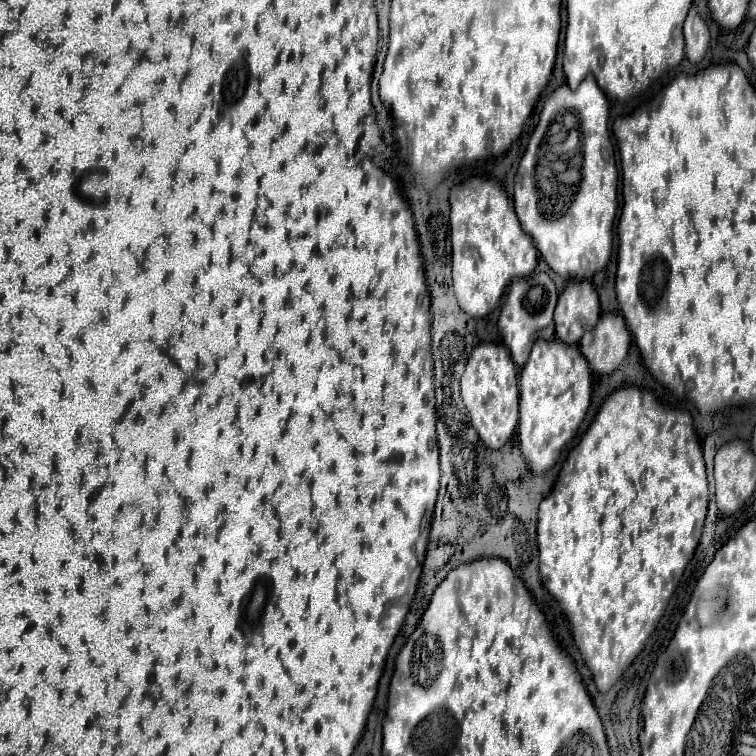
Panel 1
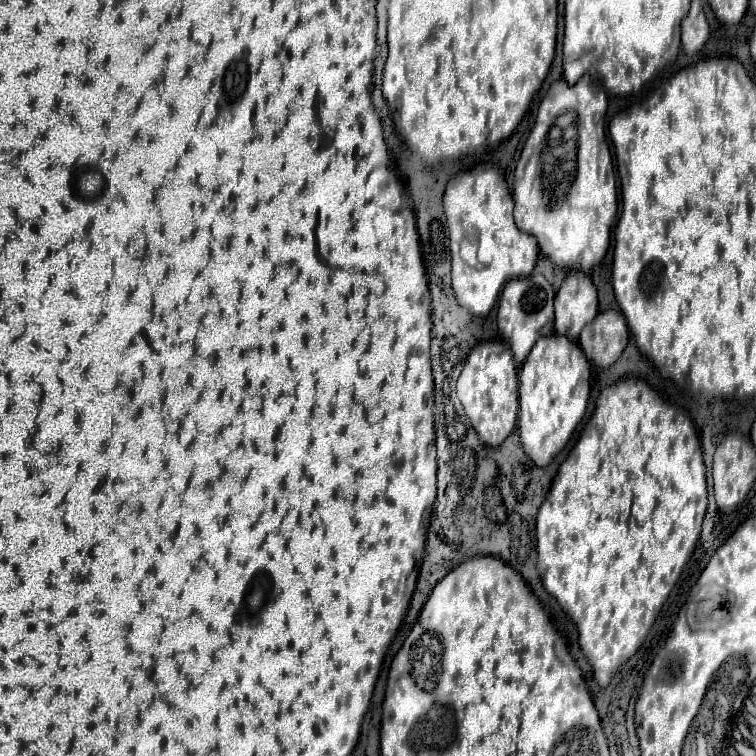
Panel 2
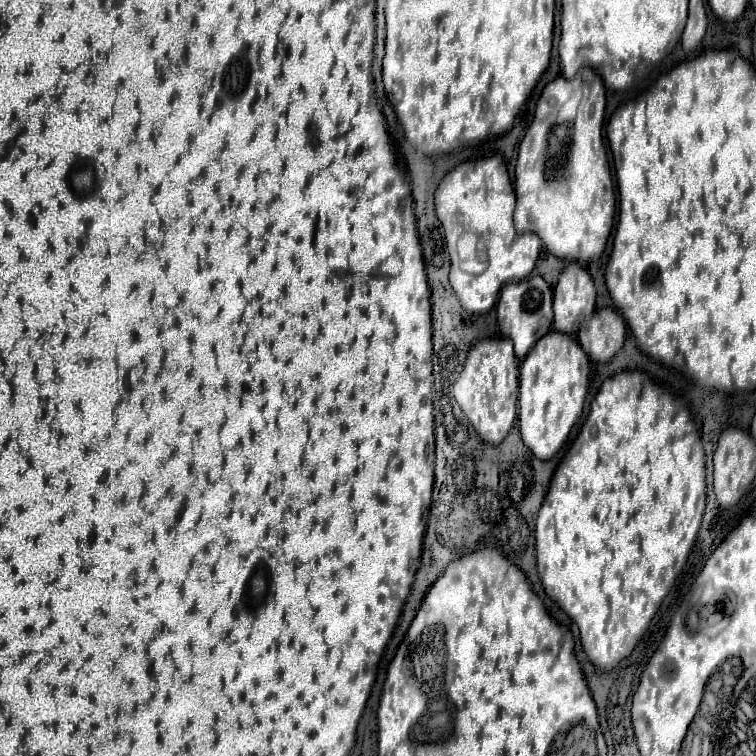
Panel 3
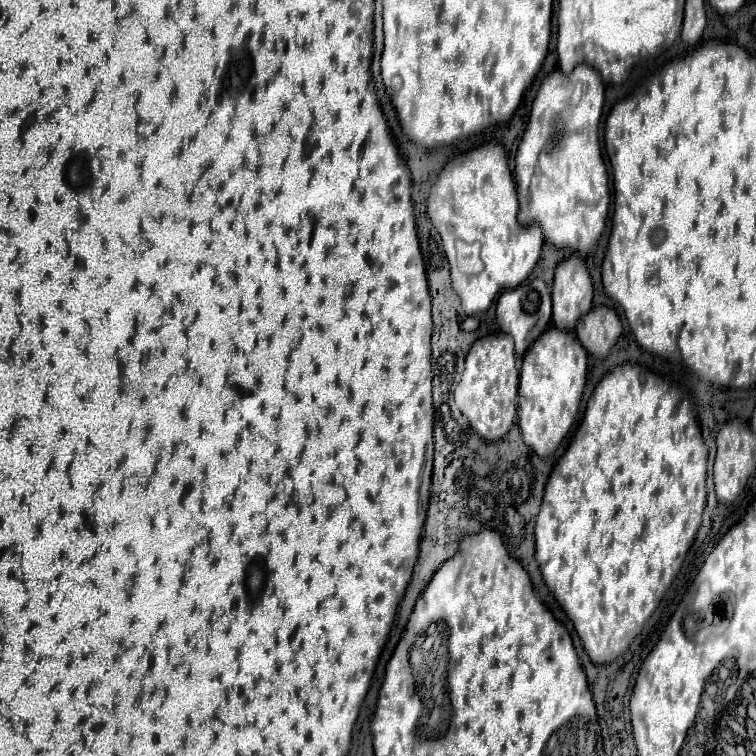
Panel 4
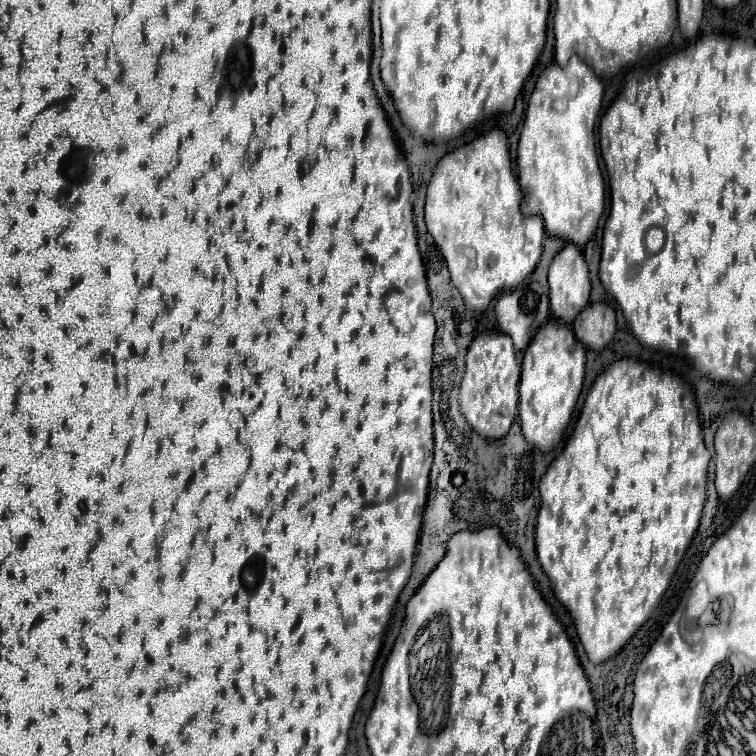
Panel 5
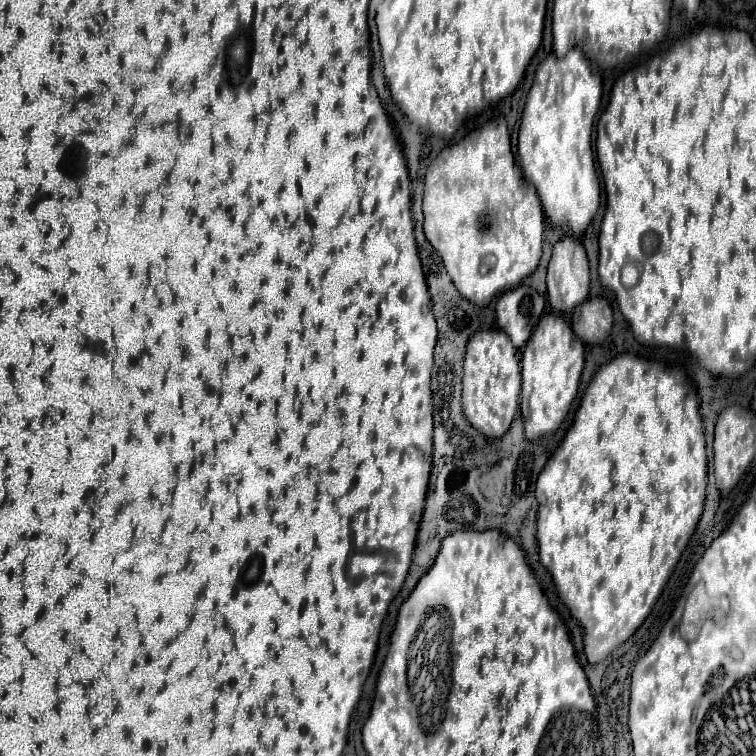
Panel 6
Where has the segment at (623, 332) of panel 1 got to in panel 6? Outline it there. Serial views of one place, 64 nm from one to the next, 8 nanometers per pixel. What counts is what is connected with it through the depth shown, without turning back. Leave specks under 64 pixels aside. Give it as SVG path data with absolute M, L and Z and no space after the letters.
M588 298L572 314L572 328L586 344L600 344L612 328L612 306L606 298Z

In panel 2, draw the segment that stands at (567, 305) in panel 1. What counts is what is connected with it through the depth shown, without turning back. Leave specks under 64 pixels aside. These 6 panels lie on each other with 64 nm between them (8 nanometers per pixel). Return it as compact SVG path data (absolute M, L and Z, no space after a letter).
M568 272L554 300L556 334L578 340L580 330L598 314L596 288L588 274Z

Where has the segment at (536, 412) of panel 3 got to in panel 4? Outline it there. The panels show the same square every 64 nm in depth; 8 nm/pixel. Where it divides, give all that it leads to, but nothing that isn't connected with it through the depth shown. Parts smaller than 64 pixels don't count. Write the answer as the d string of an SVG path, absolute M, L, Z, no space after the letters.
M556 326L542 332L524 354L518 388L518 426L524 442L542 458L560 446L578 414L586 384L586 358L588 354L576 336Z

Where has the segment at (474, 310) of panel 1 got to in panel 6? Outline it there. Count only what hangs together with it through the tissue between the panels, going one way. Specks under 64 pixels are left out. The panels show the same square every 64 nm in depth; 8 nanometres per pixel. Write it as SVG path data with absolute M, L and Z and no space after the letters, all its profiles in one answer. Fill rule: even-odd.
M498 114L494 116L490 122L486 122L484 126L480 128L474 128L470 134L464 136L464 142L456 142L452 146L446 146L434 160L432 164L428 166L426 170L426 178L424 178L424 204L422 204L422 210L424 210L424 234L426 234L426 240L432 244L432 248L440 254L444 266L446 266L446 272L448 276L452 278L456 290L466 298L470 300L472 304L476 306L488 306L492 302L492 298L500 292L504 292L504 288L508 286L514 288L518 282L522 282L526 276L530 276L538 262L540 262L540 256L542 256L542 240L544 240L544 210L540 208L540 200L536 200L536 188L528 188L528 184L524 184L524 176L520 176L520 170L516 168L516 162L514 162L514 154L512 154L512 148L510 148L510 134L508 134L508 128L506 128L506 120ZM482 218L490 218L490 228L484 228L482 226ZM498 218L500 218L500 244L496 242L496 232L498 232Z

